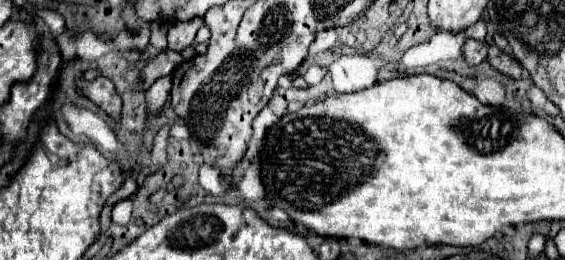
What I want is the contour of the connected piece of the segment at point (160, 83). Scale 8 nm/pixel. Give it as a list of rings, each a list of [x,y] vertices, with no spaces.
[[[166,75],[166,77],[160,77],[156,79],[150,89],[146,91],[146,103],[148,103],[148,113],[158,113],[162,107],[164,107],[164,101],[170,93],[170,87],[172,87],[172,77]]]

